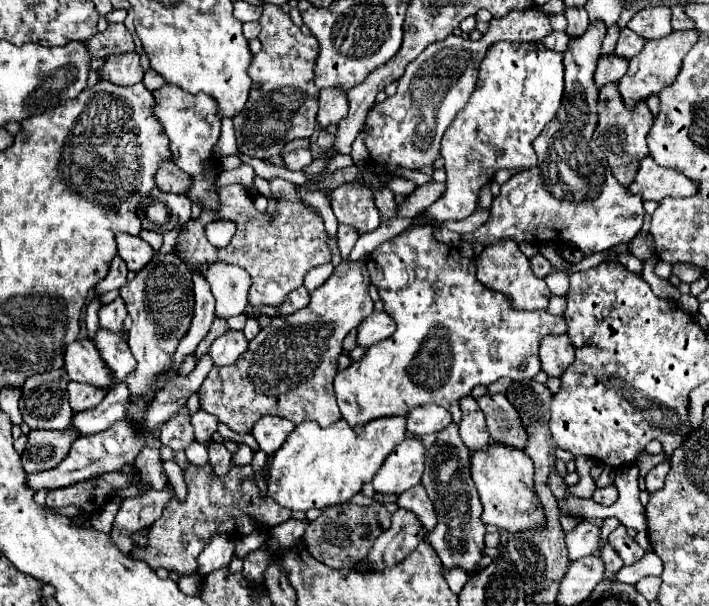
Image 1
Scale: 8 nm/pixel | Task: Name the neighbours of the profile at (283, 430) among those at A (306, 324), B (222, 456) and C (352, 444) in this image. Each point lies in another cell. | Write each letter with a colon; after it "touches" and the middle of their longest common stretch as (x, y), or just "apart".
A: touches (272, 415)
B: apart
C: touches (284, 441)

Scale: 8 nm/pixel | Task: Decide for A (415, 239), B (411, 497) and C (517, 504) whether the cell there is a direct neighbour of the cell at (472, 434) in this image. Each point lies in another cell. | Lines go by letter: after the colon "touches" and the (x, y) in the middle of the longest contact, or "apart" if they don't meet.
A: touches (460, 407)
B: apart
C: touches (482, 450)

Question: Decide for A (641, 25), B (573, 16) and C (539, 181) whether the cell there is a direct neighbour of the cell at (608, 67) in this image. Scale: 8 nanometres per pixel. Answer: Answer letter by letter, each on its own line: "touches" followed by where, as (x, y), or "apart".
A: apart
B: apart
C: touches (594, 73)

